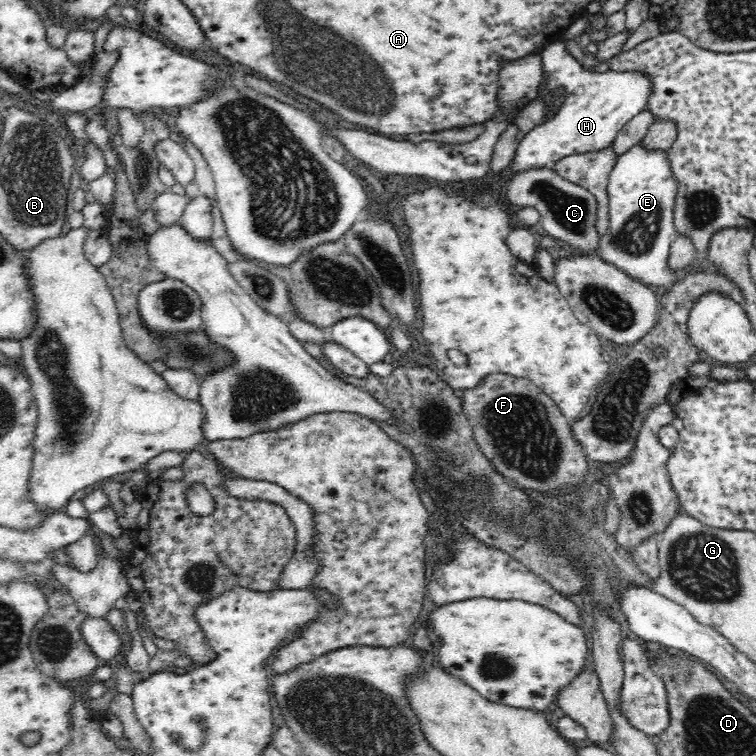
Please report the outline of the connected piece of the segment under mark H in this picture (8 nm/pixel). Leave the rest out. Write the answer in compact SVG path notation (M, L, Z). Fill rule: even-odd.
M547 43L540 52L542 57L545 87L550 90L564 88L567 95L560 103L552 118L536 125L517 144L510 172L530 168L554 168L554 164L565 156L576 153L593 153L612 147L625 124L646 108L650 79L640 73L590 73L583 69L583 57L573 56L564 47L564 43Z

